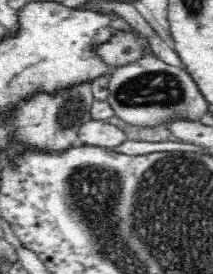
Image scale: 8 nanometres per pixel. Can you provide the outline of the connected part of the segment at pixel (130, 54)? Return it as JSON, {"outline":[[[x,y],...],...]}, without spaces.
{"outline":[[[112,28],[112,37],[104,43],[92,46],[92,51],[108,65],[118,68],[139,61],[146,49],[150,49],[148,39],[134,28]]]}

